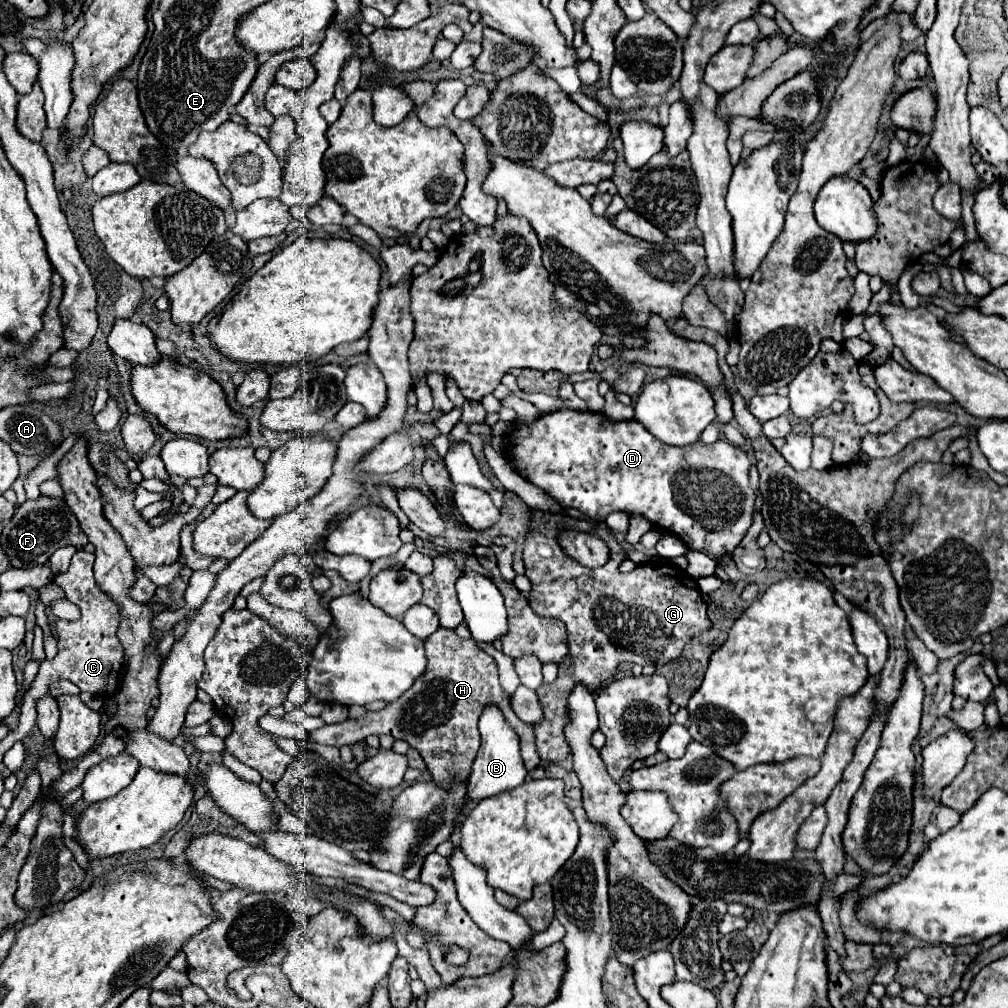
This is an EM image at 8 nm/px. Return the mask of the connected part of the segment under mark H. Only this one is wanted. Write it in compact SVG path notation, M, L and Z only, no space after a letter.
M438 628L430 638L426 638L426 656L428 666L424 674L408 692L404 692L404 696L400 696L380 712L368 712L368 716L362 720L346 720L334 726L322 726L320 730L310 734L310 740L340 748L344 744L364 742L372 734L390 734L394 738L402 738L420 752L434 782L442 790L448 790L454 784L452 780L464 782L464 778L470 776L470 768L478 752L478 718L484 708L492 704L502 710L504 720L518 734L526 770L534 770L540 764L540 756L534 744L534 728L518 720L512 712L508 704L510 696L500 688L494 658L478 650L474 640L464 642L446 628Z

